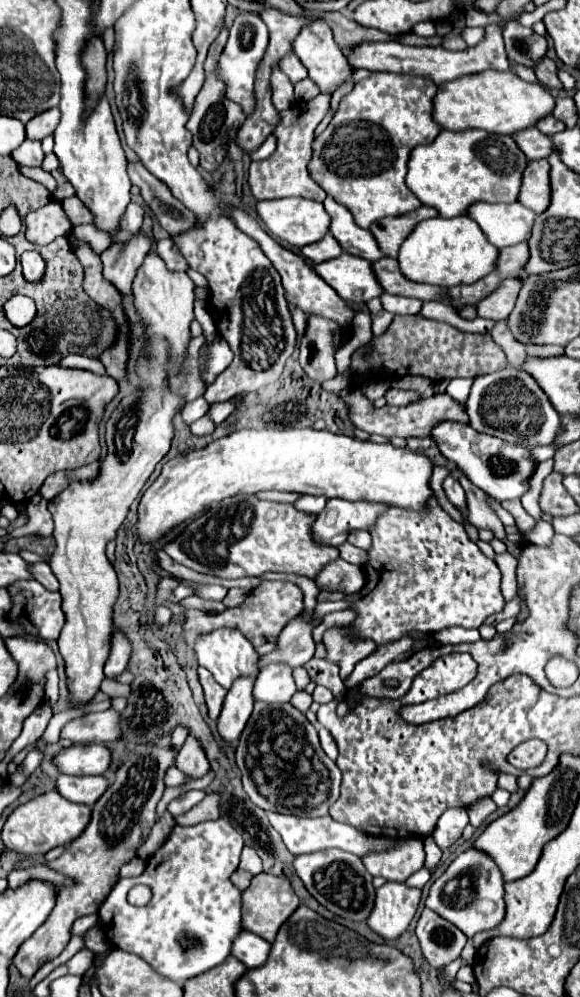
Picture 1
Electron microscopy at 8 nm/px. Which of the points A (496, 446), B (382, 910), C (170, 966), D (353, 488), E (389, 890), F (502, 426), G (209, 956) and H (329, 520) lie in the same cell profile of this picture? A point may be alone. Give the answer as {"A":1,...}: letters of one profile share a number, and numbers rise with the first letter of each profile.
{"A":1,"B":2,"C":3,"D":4,"E":2,"F":5,"G":3,"H":6}

